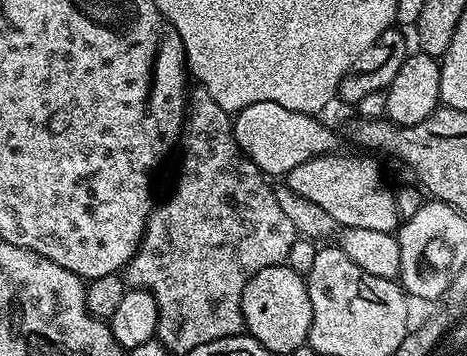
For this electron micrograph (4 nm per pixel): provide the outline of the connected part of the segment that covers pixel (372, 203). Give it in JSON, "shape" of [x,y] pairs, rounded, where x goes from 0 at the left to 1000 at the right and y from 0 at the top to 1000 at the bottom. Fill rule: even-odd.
{"shape":[[[734,430],[677,438],[612,492],[612,520],[630,542],[698,587],[730,640],[809,643],[809,654],[846,652],[861,618],[848,587],[848,551],[831,528],[814,469],[797,447],[769,447]]]}

